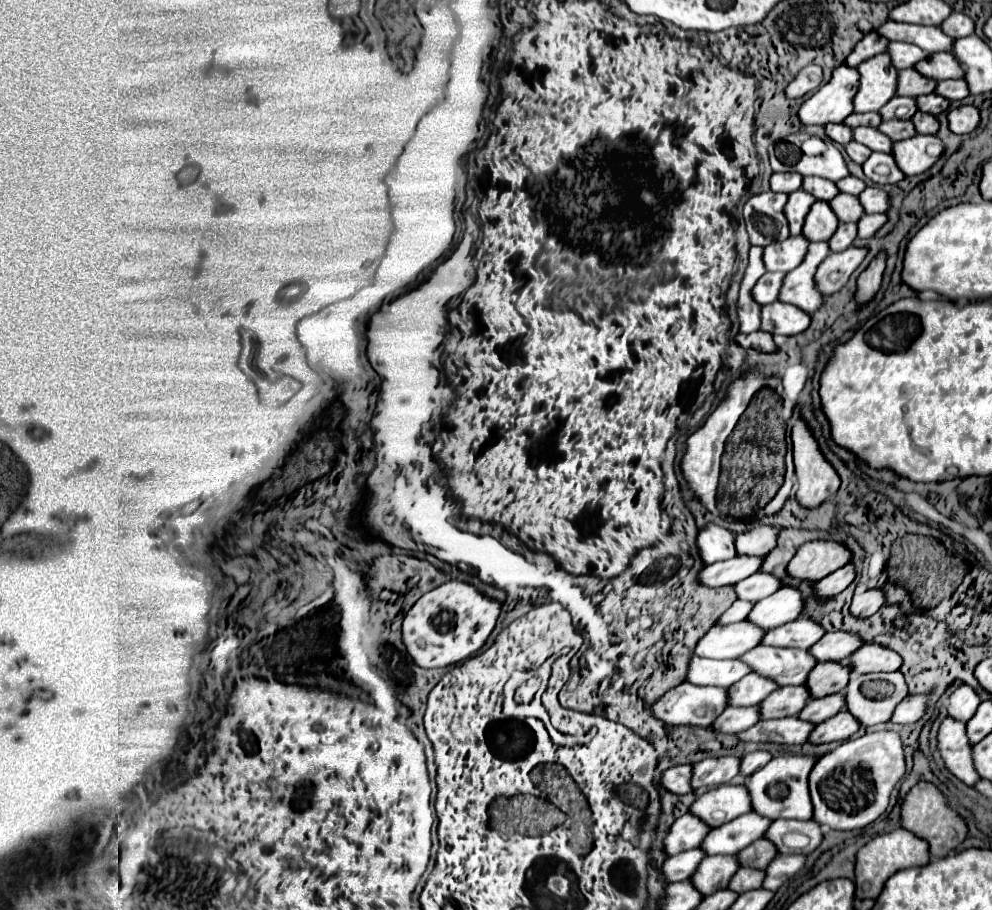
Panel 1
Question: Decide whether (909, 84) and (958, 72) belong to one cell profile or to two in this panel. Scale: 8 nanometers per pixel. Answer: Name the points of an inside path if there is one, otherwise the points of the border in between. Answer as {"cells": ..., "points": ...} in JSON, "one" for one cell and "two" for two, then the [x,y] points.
{"cells":"two","points":[[915,68],[916,71],[919,71],[924,77],[935,79],[938,82]]}

